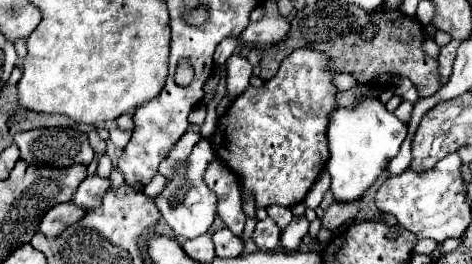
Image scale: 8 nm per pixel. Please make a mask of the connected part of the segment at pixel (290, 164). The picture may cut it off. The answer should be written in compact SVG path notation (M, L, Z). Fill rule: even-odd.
M295 50L285 58L275 78L261 88L249 86L219 118L211 142L213 152L237 174L243 196L253 196L257 208L273 204L289 208L303 202L327 166L327 124L339 94L329 62L323 52Z

